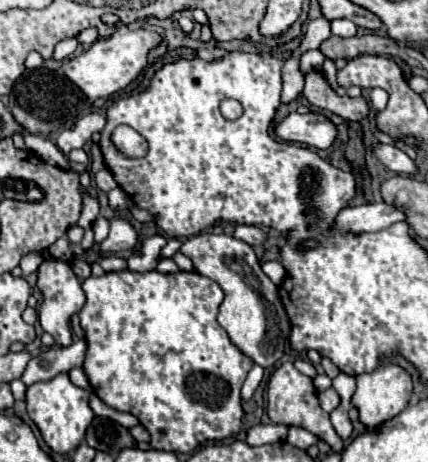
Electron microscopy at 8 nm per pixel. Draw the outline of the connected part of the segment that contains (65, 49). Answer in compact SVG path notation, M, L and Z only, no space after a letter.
M66 38L66 40L62 40L62 42L56 46L56 50L54 50L54 60L66 60L66 58L76 50L76 46L78 46L78 40L76 40L76 38Z

